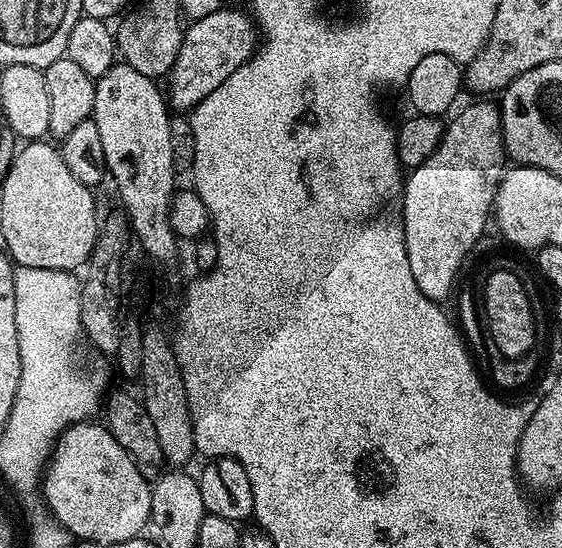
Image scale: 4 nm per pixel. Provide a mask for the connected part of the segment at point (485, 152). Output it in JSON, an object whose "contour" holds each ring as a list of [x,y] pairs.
{"contour":[[[473,100],[453,119],[448,119],[445,135],[435,148],[435,152],[423,164],[412,167],[403,182],[401,198],[401,218],[399,225],[405,231],[407,260],[411,264],[411,276],[419,284],[419,292],[433,302],[444,303],[449,293],[454,293],[457,273],[469,253],[477,249],[477,242],[487,234],[485,225],[490,225],[493,214],[493,200],[497,195],[497,185],[501,183],[503,167],[507,162],[505,141],[501,135],[501,108],[493,100]]]}

